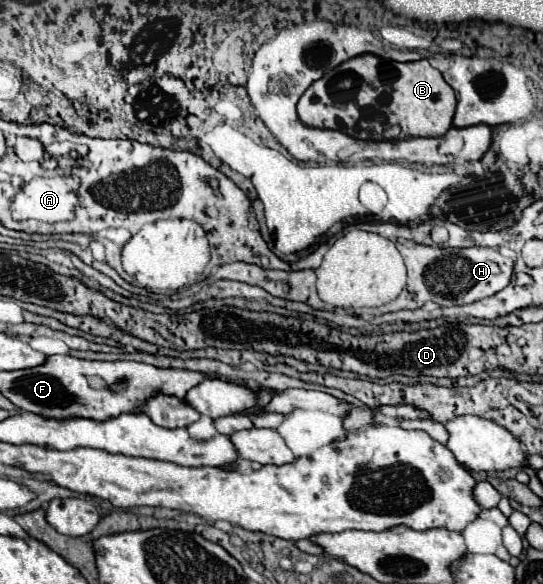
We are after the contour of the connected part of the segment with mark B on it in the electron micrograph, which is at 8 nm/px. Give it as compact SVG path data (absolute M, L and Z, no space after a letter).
M375 55L353 57L315 81L299 99L299 119L315 129L341 129L361 141L383 141L391 127L399 127L397 139L441 137L451 129L455 91L429 61L395 63Z

